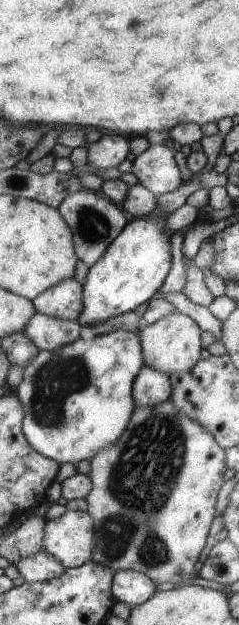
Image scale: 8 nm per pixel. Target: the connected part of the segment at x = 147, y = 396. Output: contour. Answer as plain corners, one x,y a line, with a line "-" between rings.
145,364
135,380
133,395
138,407
154,407
171,400
173,390
170,376

